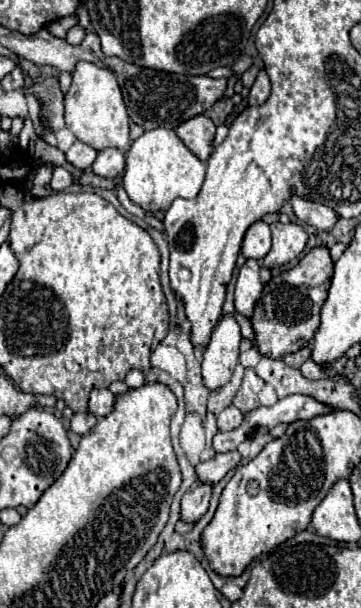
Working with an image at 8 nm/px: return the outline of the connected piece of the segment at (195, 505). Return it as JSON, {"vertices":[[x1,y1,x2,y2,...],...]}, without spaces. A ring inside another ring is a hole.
{"vertices":[[198,484,192,492,186,492,180,502,180,520,198,522,208,510,210,492,212,492,210,484]]}

